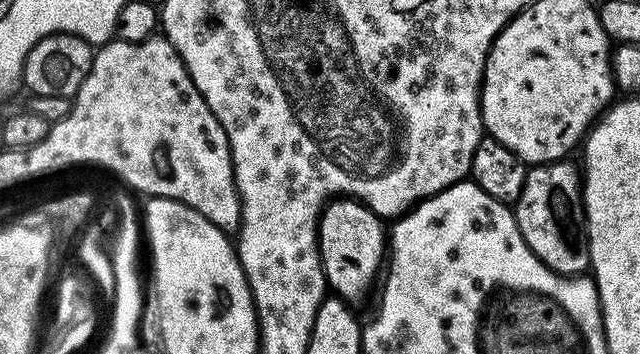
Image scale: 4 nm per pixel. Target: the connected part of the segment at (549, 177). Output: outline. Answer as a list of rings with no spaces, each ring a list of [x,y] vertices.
[[[565,159],[550,161],[544,165],[532,166],[526,172],[523,191],[515,206],[515,216],[527,247],[548,269],[554,269],[562,275],[581,275],[590,268],[589,247],[583,236],[585,214],[582,209],[582,174],[576,164],[568,165],[567,162]]]

